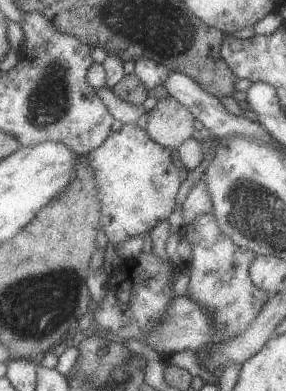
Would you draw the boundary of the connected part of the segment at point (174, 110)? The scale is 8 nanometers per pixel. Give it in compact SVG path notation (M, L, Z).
M171 95L160 100L148 114L148 133L166 148L181 148L198 131L198 118L192 114L190 108L186 108Z

